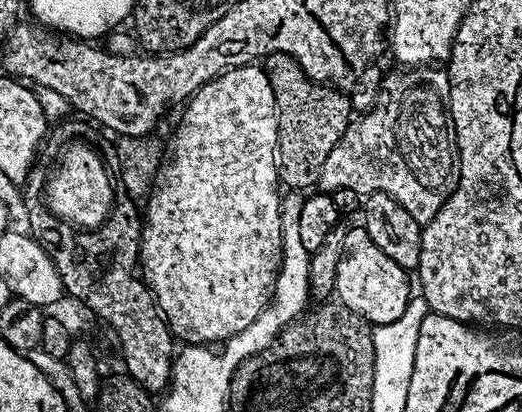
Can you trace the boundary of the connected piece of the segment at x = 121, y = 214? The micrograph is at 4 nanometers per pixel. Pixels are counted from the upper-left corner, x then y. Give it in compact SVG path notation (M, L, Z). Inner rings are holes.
M119 190L115 194L114 207L106 222L94 230L82 229L82 243L78 243L78 255L74 255L74 235L70 235L70 231L58 231L58 223L54 223L56 218L57 216L46 219L46 215L34 215L34 226L28 231L45 251L53 255L65 294L69 298L71 295L72 298L79 299L92 314L99 315L114 330L114 335L118 338L118 347L122 350L122 359L126 362L125 374L134 379L145 391L165 392L170 385L170 374L174 372L176 339L169 323L162 318L162 313L158 310L154 292L140 278L140 244L144 219L140 214L139 204L126 191ZM62 243L66 243L70 251L62 251Z

